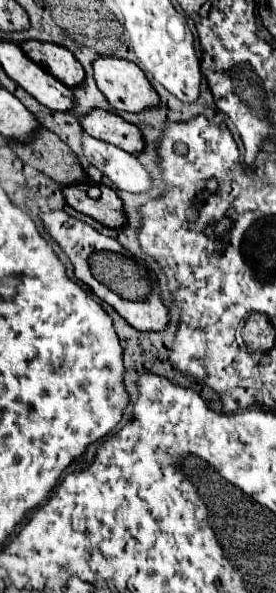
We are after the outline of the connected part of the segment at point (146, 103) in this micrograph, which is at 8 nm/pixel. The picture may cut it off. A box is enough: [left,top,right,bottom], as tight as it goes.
[94,58,160,114]

